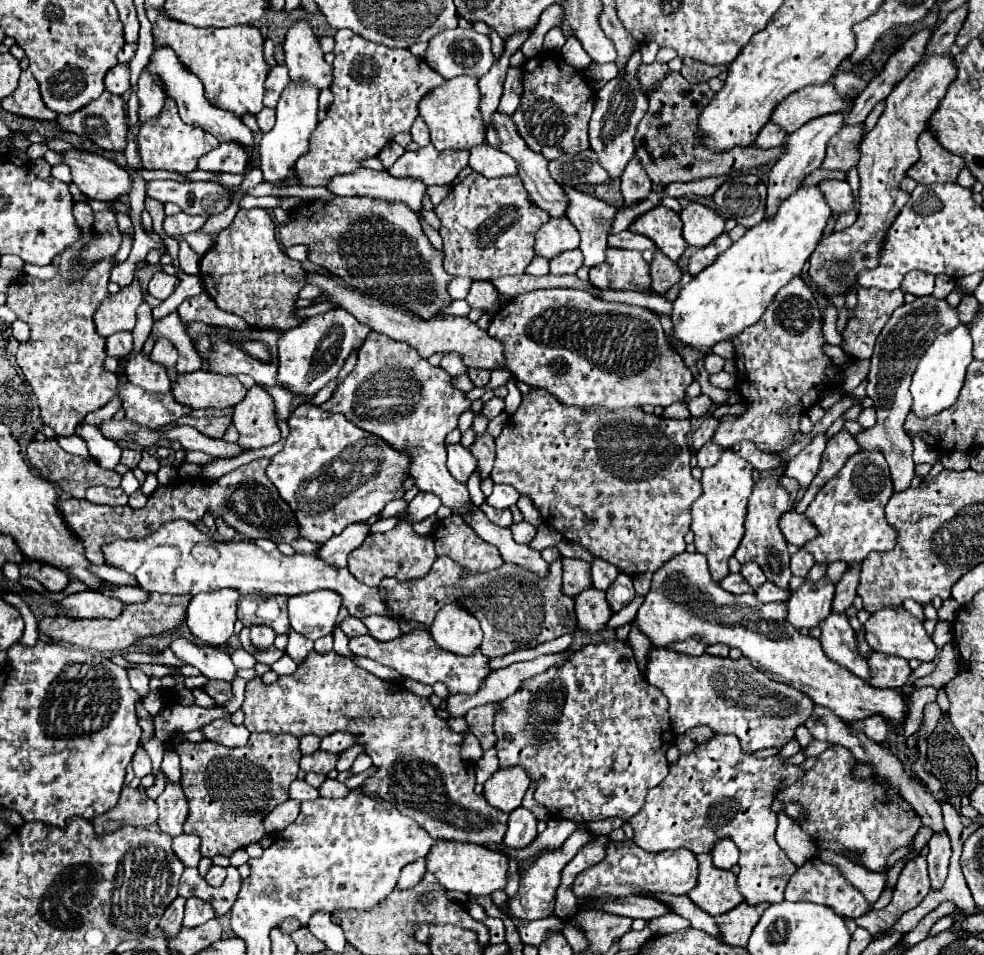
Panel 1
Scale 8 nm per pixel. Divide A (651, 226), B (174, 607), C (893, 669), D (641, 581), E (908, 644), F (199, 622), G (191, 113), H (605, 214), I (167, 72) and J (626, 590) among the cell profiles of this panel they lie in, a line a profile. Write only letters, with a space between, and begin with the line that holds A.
A
B
C
D
E
F
G I
H
J

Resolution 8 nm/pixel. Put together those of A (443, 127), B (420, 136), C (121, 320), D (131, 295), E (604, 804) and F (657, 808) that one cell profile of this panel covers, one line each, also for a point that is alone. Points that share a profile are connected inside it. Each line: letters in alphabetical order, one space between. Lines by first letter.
A
B
C D
E
F

